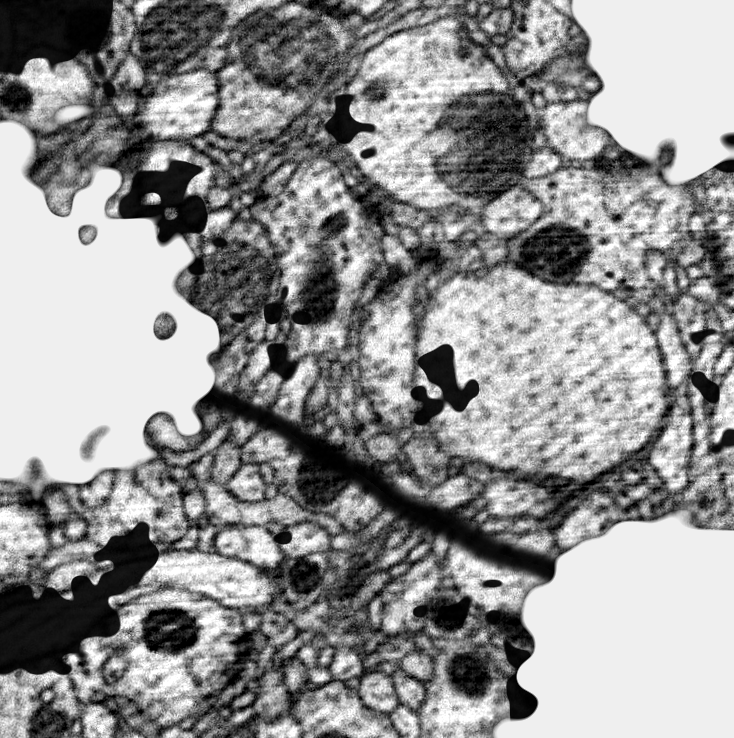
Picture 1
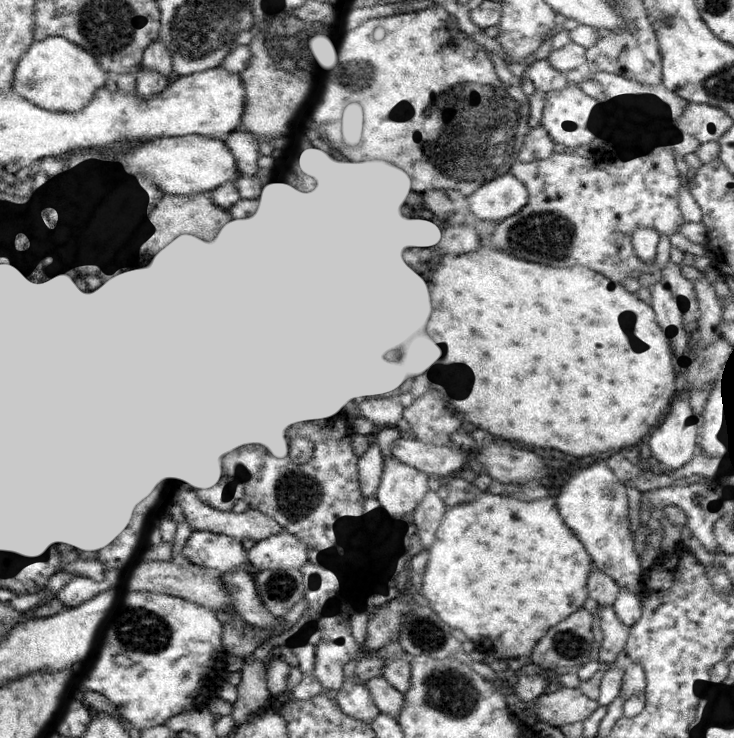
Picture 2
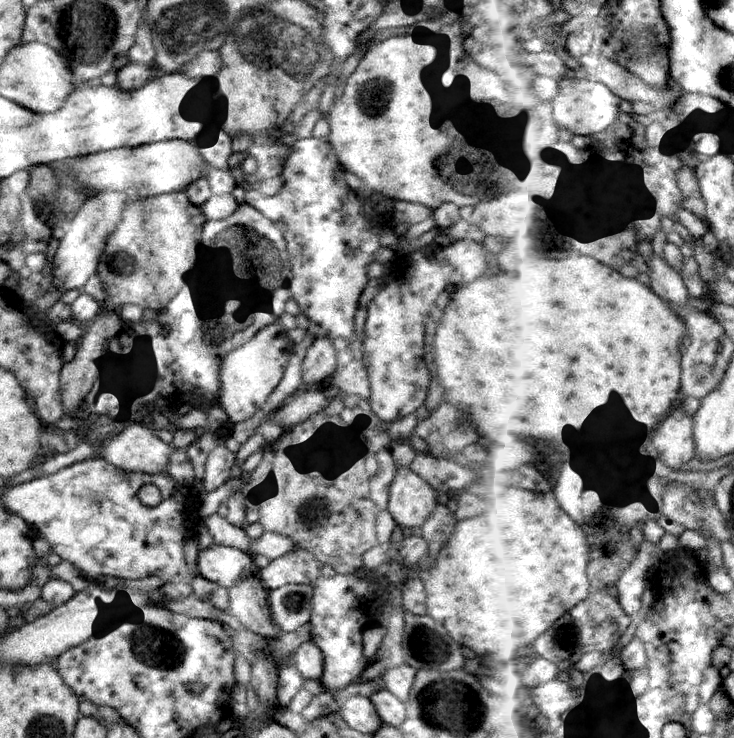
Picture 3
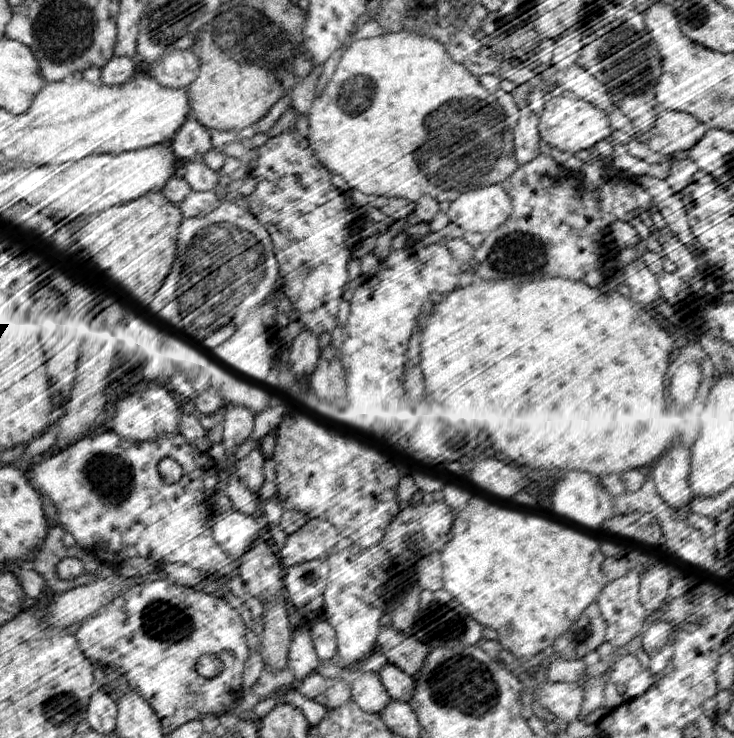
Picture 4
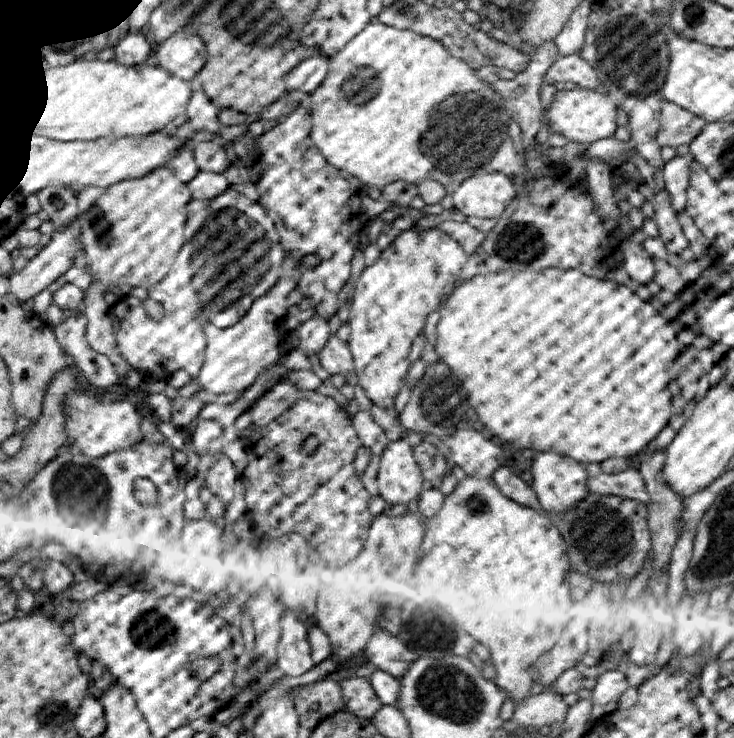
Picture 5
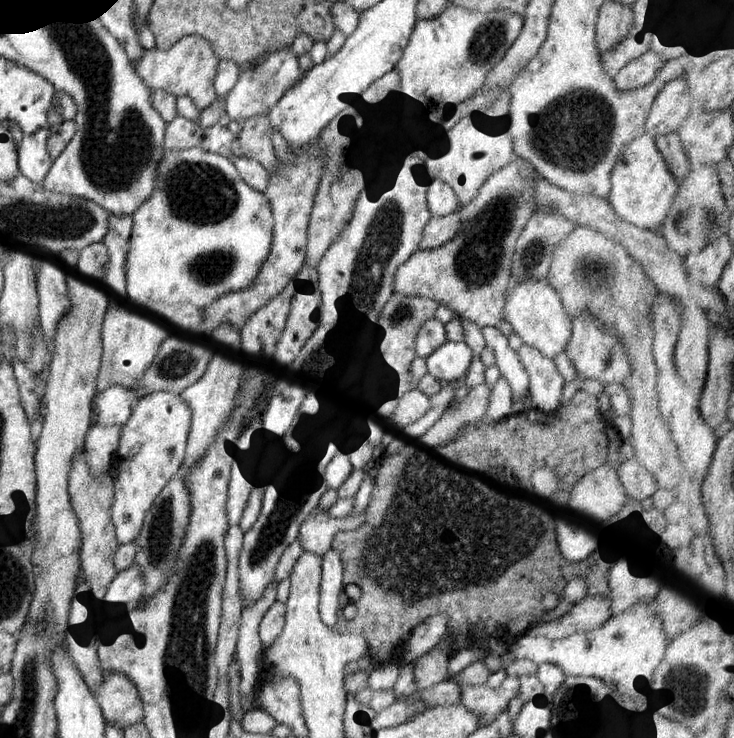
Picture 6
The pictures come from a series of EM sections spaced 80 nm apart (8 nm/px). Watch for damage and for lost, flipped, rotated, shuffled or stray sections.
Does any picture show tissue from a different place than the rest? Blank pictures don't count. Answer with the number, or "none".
6

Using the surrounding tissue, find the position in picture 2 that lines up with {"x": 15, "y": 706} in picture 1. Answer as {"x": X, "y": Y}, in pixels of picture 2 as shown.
{"x": 33, "y": 721}

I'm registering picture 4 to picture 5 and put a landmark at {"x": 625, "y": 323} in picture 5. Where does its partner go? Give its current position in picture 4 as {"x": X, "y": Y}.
{"x": 618, "y": 330}

